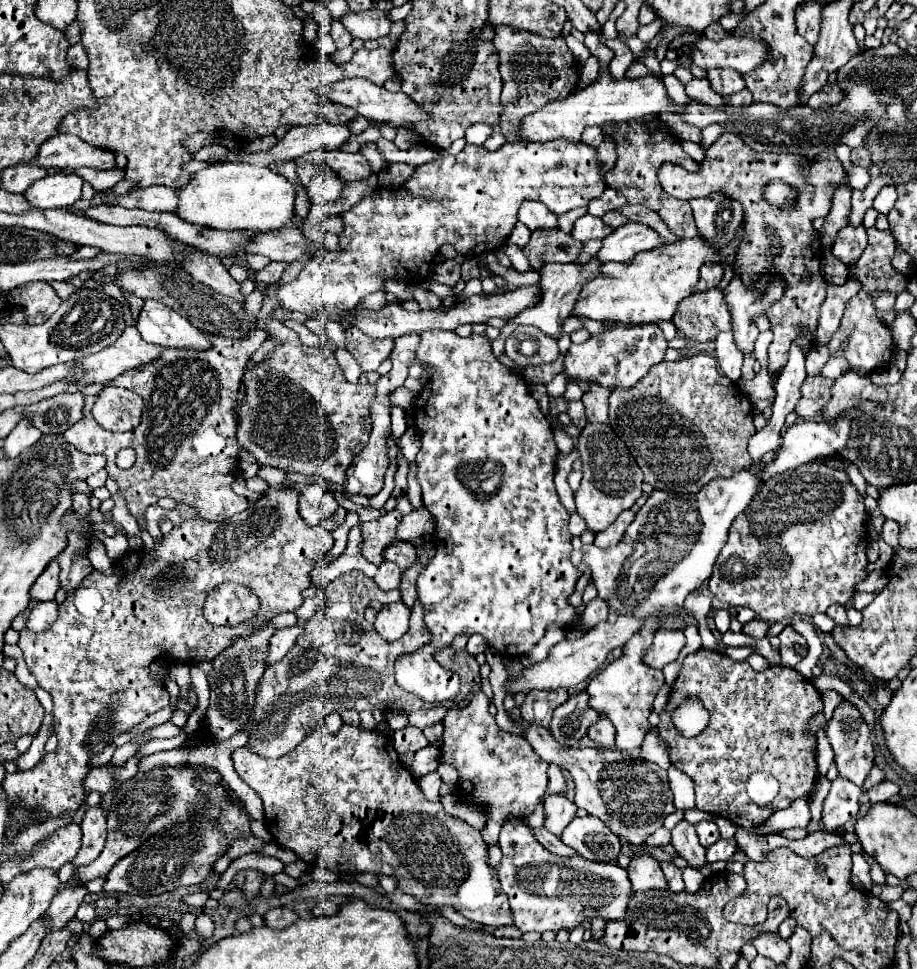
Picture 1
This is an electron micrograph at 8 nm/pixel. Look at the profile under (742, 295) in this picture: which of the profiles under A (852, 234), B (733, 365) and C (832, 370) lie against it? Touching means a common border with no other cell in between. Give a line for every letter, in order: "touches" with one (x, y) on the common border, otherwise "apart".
A: apart
B: touches (735, 345)
C: apart

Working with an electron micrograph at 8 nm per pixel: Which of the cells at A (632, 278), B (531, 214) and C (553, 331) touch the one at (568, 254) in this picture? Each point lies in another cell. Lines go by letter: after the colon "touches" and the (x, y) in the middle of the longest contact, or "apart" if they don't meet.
A: apart
B: touches (545, 230)
C: touches (564, 263)

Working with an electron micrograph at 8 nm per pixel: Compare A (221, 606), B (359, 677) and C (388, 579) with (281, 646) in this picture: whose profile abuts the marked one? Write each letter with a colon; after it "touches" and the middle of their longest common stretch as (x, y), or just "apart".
A: apart
B: touches (289, 649)
C: apart

